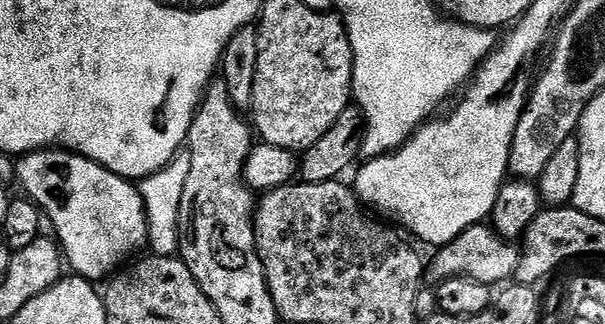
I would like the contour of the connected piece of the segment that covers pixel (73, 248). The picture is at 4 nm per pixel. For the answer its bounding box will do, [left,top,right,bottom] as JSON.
[22,147,148,283]

